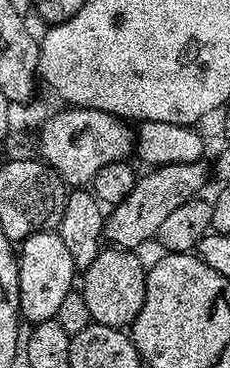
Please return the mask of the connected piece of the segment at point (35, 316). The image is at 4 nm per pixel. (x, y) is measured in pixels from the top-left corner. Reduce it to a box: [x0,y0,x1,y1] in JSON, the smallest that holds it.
[16,231,76,325]

